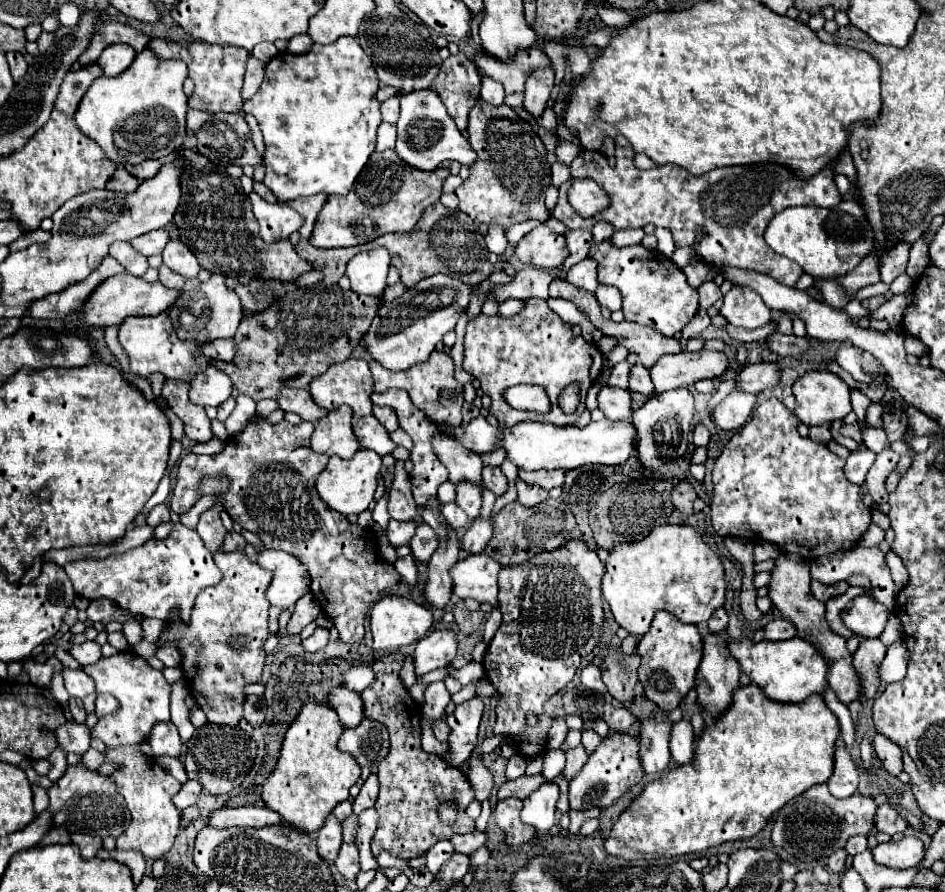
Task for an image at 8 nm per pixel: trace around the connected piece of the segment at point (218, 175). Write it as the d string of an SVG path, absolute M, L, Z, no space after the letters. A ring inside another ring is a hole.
M180 148L178 156L186 164L182 164L182 202L174 214L174 224L182 234L180 240L194 252L204 270L238 278L240 284L248 284L254 278L292 282L300 274L312 270L312 266L296 254L290 240L274 244L262 242L258 222L240 180L228 176L222 164L214 164L190 148Z

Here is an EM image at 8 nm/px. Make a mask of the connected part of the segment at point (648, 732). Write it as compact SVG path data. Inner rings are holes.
M642 720L640 728L640 760L646 774L660 774L670 766L670 722Z

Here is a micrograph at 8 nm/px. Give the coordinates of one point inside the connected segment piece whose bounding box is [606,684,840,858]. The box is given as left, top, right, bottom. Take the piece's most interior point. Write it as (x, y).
(760, 754)

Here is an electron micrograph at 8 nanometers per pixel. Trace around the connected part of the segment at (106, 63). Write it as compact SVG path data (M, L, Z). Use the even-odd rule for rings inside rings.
M122 42L110 44L102 50L96 64L104 70L106 76L118 76L132 64L134 54L136 54L136 50L130 48L128 44L122 44Z

